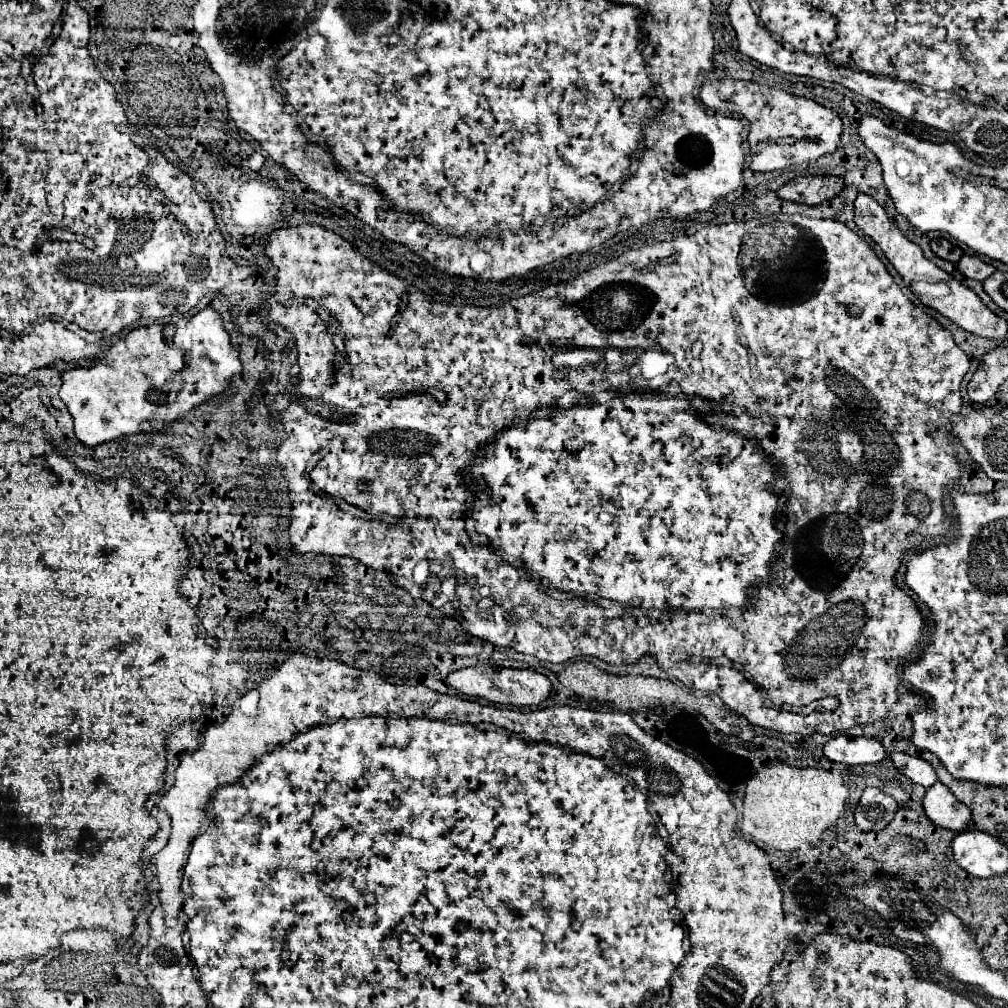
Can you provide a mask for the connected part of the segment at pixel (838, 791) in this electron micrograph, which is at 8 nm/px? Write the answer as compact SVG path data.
M786 763L774 765L770 769L760 771L746 783L740 831L744 839L758 841L770 849L796 851L810 841L818 845L820 835L826 831L826 827L836 825L844 803L846 785L838 775L826 769L798 769Z

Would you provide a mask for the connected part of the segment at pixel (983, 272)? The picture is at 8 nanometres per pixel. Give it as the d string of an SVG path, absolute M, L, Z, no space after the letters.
M962 255L962 259L958 261L958 269L964 277L968 279L976 279L976 281L984 281L988 275L992 275L996 269L988 263L984 263L980 257L976 255Z

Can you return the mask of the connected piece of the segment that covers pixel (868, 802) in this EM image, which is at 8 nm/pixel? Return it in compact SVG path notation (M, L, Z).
M868 787L860 797L860 803L854 811L854 819L858 829L876 831L876 829L884 829L892 821L896 809L898 805L890 795L886 795L876 787Z

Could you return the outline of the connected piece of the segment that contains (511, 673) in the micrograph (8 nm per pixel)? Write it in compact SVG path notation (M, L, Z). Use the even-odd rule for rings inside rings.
M476 665L476 667L454 671L448 675L446 683L468 697L482 697L490 703L514 705L514 707L540 705L550 695L550 687L552 687L552 683L546 675L536 673L532 669L498 669L498 667L490 667L490 665Z

